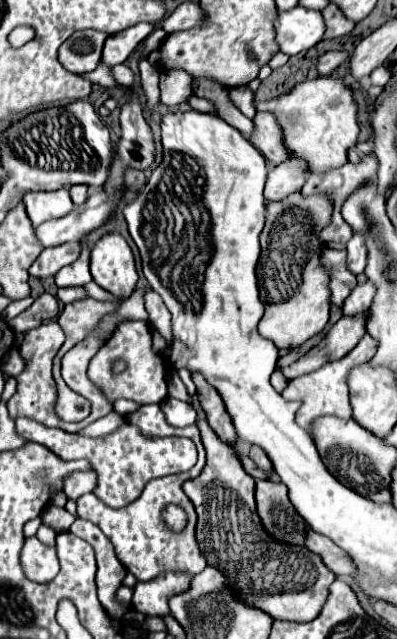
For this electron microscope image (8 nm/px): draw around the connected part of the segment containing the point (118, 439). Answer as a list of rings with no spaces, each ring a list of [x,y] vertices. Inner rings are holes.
[[[17,418],[17,432],[31,442],[39,442],[53,450],[61,458],[85,458],[93,464],[97,472],[97,488],[93,490],[107,506],[111,508],[125,508],[135,502],[145,484],[151,478],[187,472],[197,462],[197,448],[189,438],[143,438],[133,424],[125,424],[117,432],[101,438],[85,438],[79,434],[67,434],[57,428],[47,428],[29,418]],[[77,450],[77,452],[75,452]]]

